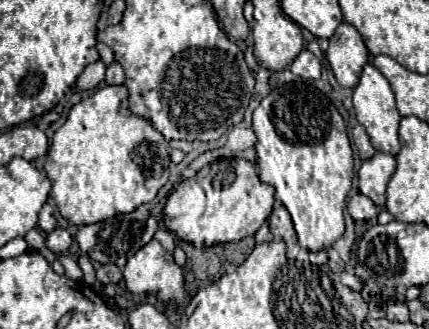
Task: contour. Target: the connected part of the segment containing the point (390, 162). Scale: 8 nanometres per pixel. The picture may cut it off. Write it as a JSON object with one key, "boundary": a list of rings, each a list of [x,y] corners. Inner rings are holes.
{"boundary":[[[374,153],[370,159],[362,161],[362,167],[358,171],[360,179],[360,193],[370,197],[378,207],[384,207],[386,203],[386,185],[396,169],[396,159],[388,153]]]}

